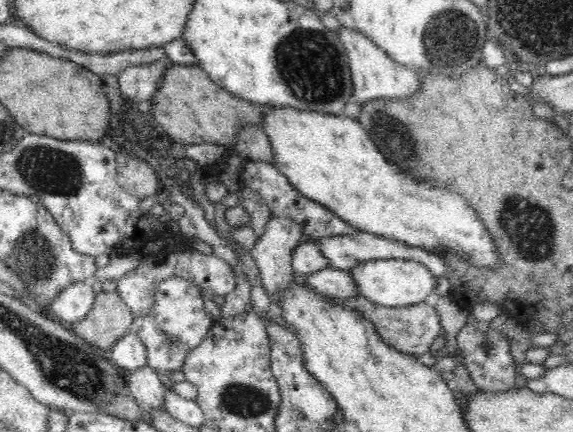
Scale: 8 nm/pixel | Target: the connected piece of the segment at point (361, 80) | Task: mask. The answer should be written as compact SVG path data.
M344 26L341 27L338 35L347 51L354 86L352 95L356 97L357 101L364 103L366 100L378 98L403 98L418 89L419 76L416 70L394 61L388 52L378 46L370 37Z

